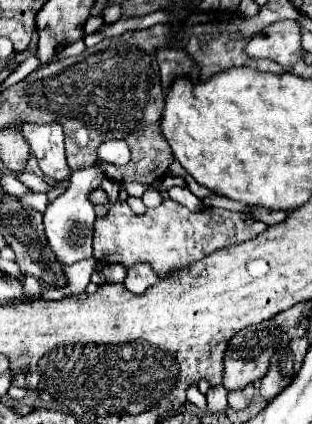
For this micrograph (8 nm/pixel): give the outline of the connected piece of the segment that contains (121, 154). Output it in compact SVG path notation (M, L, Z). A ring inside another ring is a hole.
M107 140L97 148L97 162L107 162L107 164L115 164L115 166L123 166L127 164L131 158L131 150L125 142L113 142Z

